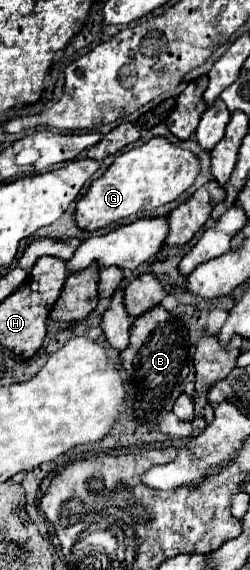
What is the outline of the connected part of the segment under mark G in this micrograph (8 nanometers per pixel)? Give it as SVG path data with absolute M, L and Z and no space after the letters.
M151 138L147 144L117 156L107 172L91 182L87 194L77 202L75 224L81 230L99 230L135 214L147 214L177 200L195 182L197 174L199 160L189 150L165 138Z

